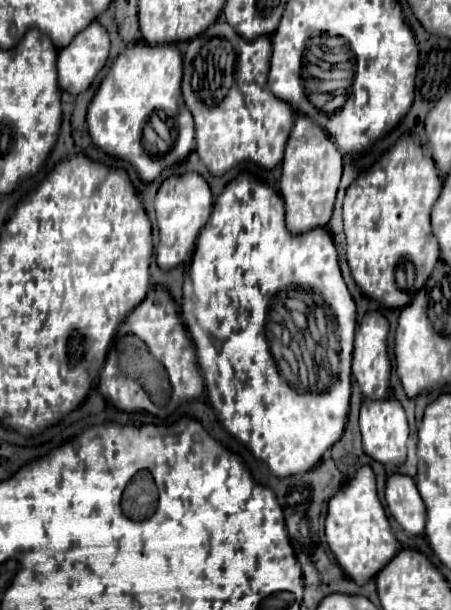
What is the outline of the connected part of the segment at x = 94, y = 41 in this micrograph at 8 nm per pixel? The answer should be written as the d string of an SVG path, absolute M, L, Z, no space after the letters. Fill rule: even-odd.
M94 21L80 31L68 47L58 53L58 83L62 69L62 89L70 95L80 95L90 87L98 71L106 65L110 39L106 29Z

